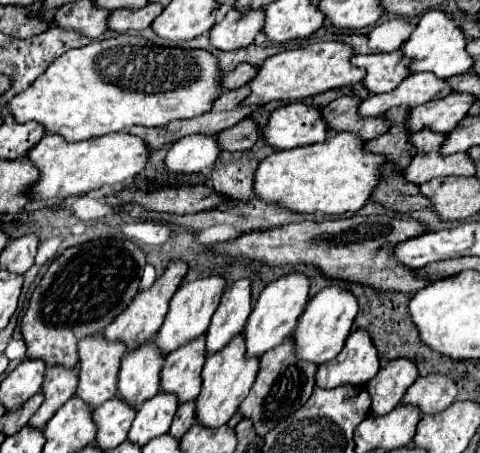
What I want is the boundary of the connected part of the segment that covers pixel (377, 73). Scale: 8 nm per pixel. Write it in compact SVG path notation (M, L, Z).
M401 51L355 55L351 63L367 69L365 85L371 93L389 93L405 77L411 75L411 69L409 69L411 61L407 61L407 57Z

